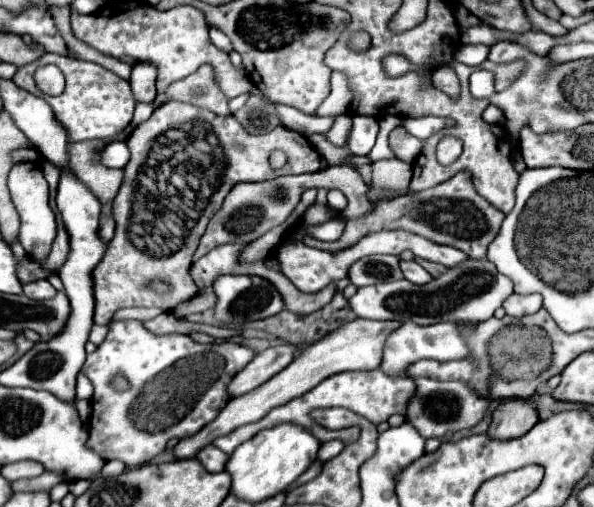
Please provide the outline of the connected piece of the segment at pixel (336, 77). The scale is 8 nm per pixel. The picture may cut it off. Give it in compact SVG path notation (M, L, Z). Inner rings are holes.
M333 72L331 74L331 94L317 108L317 116L339 116L347 112L349 102L351 102L351 92L347 88L345 76L341 72Z

